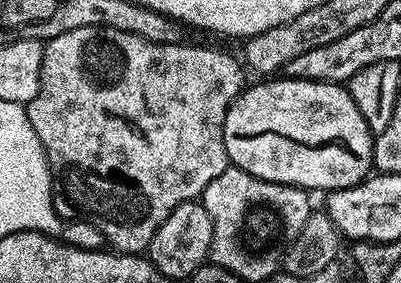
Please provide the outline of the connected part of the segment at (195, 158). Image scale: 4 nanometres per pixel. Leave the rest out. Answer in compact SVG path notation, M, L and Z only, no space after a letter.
M86 27L85 29L69 29L69 33L61 33L57 37L46 40L43 48L43 65L41 67L41 89L33 101L26 103L29 125L33 125L33 133L47 154L47 165L51 169L51 200L59 218L70 221L76 217L89 221L101 229L108 244L116 252L125 255L137 255L146 252L153 241L153 233L177 209L177 205L198 200L203 191L229 166L223 126L227 110L231 102L244 90L244 68L240 60L223 51L214 51L211 47L187 47L182 43L154 43L145 41L145 37L137 37L133 33L121 33L121 29L108 27Z

